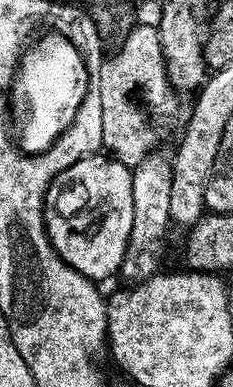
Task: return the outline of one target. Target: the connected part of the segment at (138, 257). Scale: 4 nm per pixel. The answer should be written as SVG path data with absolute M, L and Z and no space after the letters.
M152 154L142 164L132 169L133 174L133 221L129 245L121 263L120 279L128 282L148 280L158 275L157 263L161 260L161 239L165 231L171 228L169 211L171 210L171 178L173 166L168 155Z

